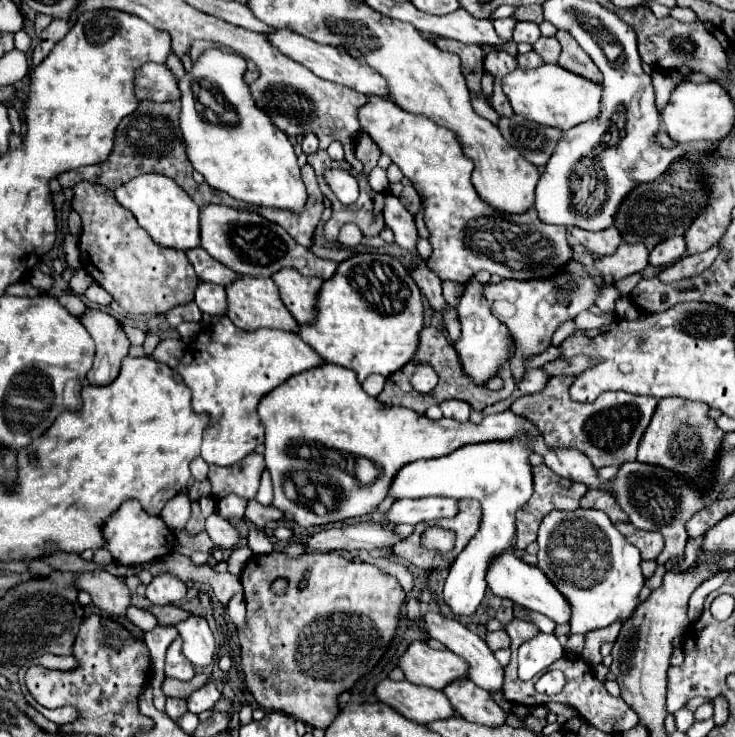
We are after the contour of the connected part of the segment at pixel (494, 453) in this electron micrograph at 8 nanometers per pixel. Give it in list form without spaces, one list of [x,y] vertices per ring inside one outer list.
[[[521,430],[511,440],[465,444],[441,458],[409,462],[399,468],[391,480],[387,496],[395,500],[449,496],[457,500],[475,498],[481,504],[481,526],[451,564],[443,588],[443,602],[451,606],[455,614],[473,614],[477,610],[487,588],[487,570],[491,562],[513,544],[515,514],[529,500],[529,496],[533,496],[533,466],[529,462],[531,454],[533,438],[527,430]]]

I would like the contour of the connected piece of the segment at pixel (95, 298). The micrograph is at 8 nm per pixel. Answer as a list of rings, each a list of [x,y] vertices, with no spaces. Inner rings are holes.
[[[91,284],[87,290],[85,290],[85,298],[93,304],[101,304],[101,306],[107,306],[111,304],[111,296],[97,284]]]

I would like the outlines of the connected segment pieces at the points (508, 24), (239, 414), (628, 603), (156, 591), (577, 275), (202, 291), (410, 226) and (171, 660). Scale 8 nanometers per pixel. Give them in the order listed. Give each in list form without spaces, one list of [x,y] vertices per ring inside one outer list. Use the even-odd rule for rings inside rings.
[[[499,18],[493,22],[495,26],[495,32],[501,40],[511,40],[511,34],[513,34],[513,28],[515,28],[515,18]]]
[[[223,316],[215,326],[201,330],[197,338],[187,346],[181,364],[177,366],[177,372],[183,376],[183,382],[193,392],[193,410],[207,412],[211,416],[211,426],[203,436],[201,458],[207,464],[217,464],[217,466],[231,466],[243,460],[249,452],[253,452],[263,442],[263,426],[257,416],[259,400],[267,392],[283,384],[287,378],[291,378],[293,374],[299,374],[319,364],[323,364],[323,360],[309,346],[305,346],[301,338],[293,332],[273,330],[273,328],[257,328],[245,332],[237,328],[227,316]]]
[[[577,508],[573,512],[551,512],[539,526],[539,568],[545,576],[557,586],[557,590],[571,602],[571,634],[585,634],[589,630],[597,630],[609,626],[615,620],[627,620],[637,608],[637,594],[643,588],[643,574],[639,568],[639,548],[629,544],[625,536],[613,526],[609,516],[601,510],[583,510]]]
[[[163,572],[163,574],[157,574],[151,584],[147,586],[147,598],[153,602],[153,604],[175,604],[179,602],[183,596],[187,594],[187,586],[183,580],[179,580],[177,576],[169,574],[169,572]]]
[[[571,258],[563,270],[551,274],[549,278],[503,280],[499,284],[485,286],[485,298],[491,306],[493,316],[497,316],[517,340],[517,358],[511,360],[511,372],[515,382],[523,378],[523,360],[531,354],[543,352],[549,346],[553,332],[563,322],[575,318],[579,312],[589,310],[595,304],[599,292],[601,288],[577,258]]]
[[[201,280],[195,288],[195,304],[201,312],[225,314],[225,288]]]
[[[387,196],[383,216],[385,216],[385,224],[395,234],[395,242],[403,250],[415,252],[417,250],[417,228],[415,228],[415,220],[413,220],[413,214],[401,204],[401,200],[395,198],[395,196]]]
[[[175,638],[173,644],[167,648],[165,676],[179,678],[179,680],[191,680],[195,676],[195,670],[193,670],[193,664],[189,664],[189,660],[183,656],[181,646],[183,646],[183,640]]]

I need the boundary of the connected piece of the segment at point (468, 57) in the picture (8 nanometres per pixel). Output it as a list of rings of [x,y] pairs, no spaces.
[[[437,36],[435,44],[441,50],[449,50],[449,52],[459,54],[461,72],[463,72],[463,76],[467,80],[469,90],[481,94],[479,84],[481,84],[481,76],[483,76],[483,58],[487,54],[487,48],[477,46],[477,44],[461,44],[457,40],[449,40],[449,38],[443,38],[443,36]]]

